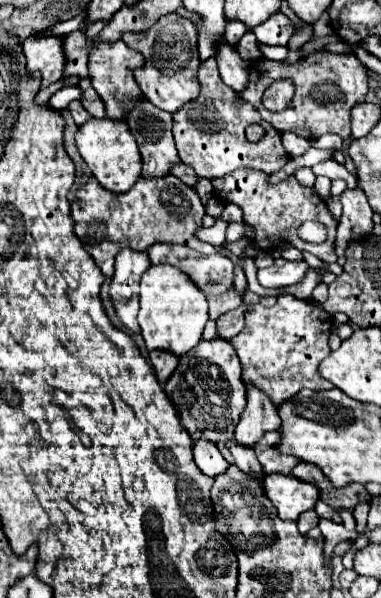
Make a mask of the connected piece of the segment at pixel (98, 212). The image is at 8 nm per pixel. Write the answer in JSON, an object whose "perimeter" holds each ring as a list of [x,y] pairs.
{"perimeter":[[[176,176],[166,178],[140,178],[138,184],[124,194],[110,194],[90,178],[78,192],[70,206],[70,218],[74,220],[74,232],[80,238],[86,252],[94,258],[96,266],[106,278],[114,276],[114,258],[122,248],[146,252],[152,244],[184,244],[202,254],[216,254],[220,248],[196,238],[202,226],[204,206],[194,188],[182,184]]]}

